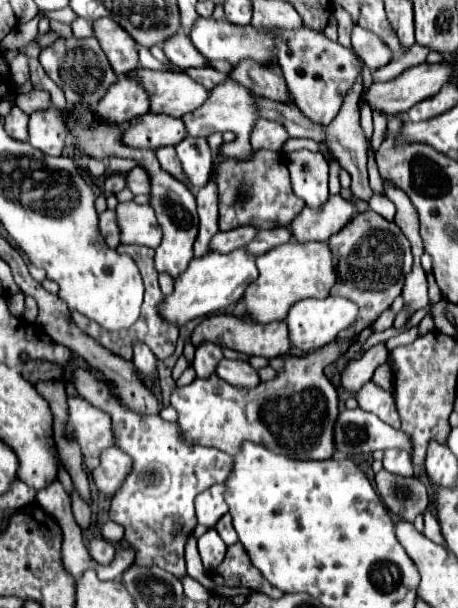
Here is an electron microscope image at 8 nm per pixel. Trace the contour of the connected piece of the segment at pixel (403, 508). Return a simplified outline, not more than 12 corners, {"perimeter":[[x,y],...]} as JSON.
{"perimeter":[[381,469],[375,485],[385,507],[413,521],[429,505],[417,477]]}

